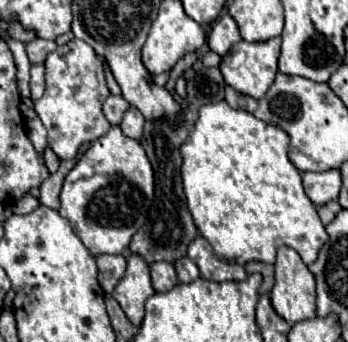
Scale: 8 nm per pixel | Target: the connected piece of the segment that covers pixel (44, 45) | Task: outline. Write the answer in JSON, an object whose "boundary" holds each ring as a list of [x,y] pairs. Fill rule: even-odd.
{"boundary":[[[33,38],[29,44],[27,44],[27,56],[33,64],[39,64],[39,62],[45,62],[47,54],[51,50],[55,50],[57,44],[55,40],[45,40],[45,38]]]}

